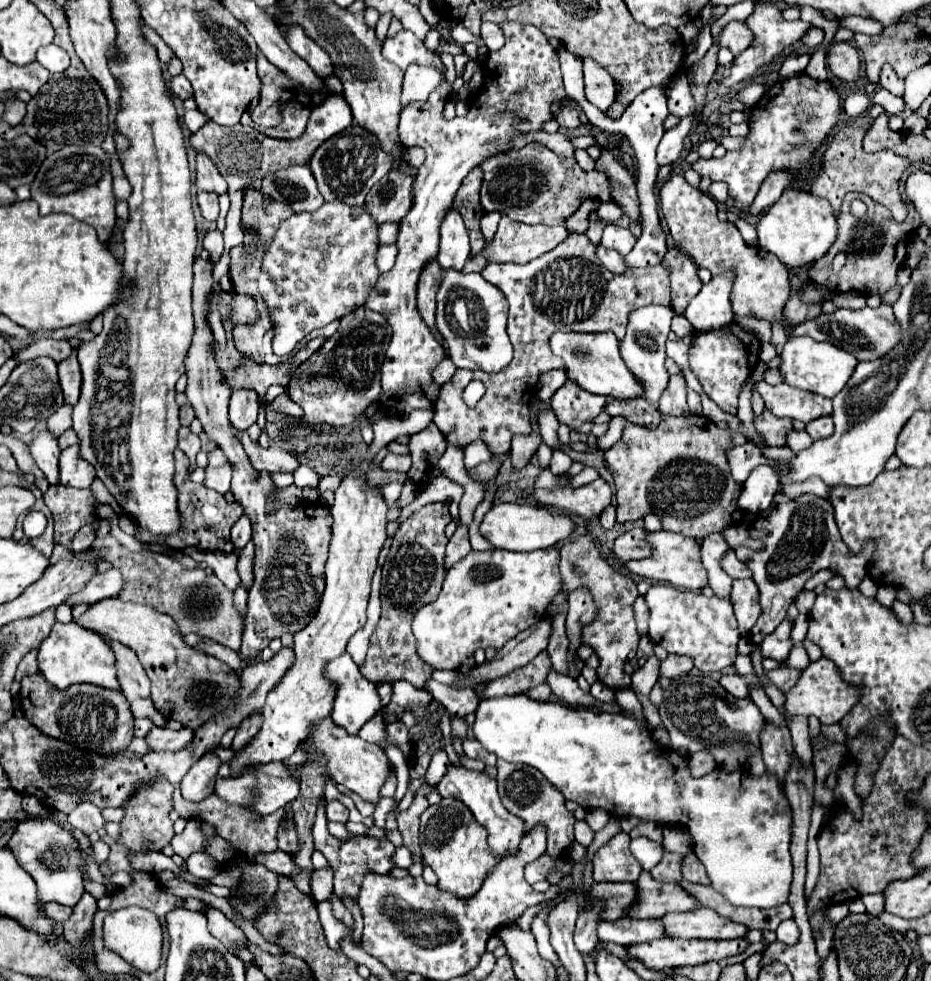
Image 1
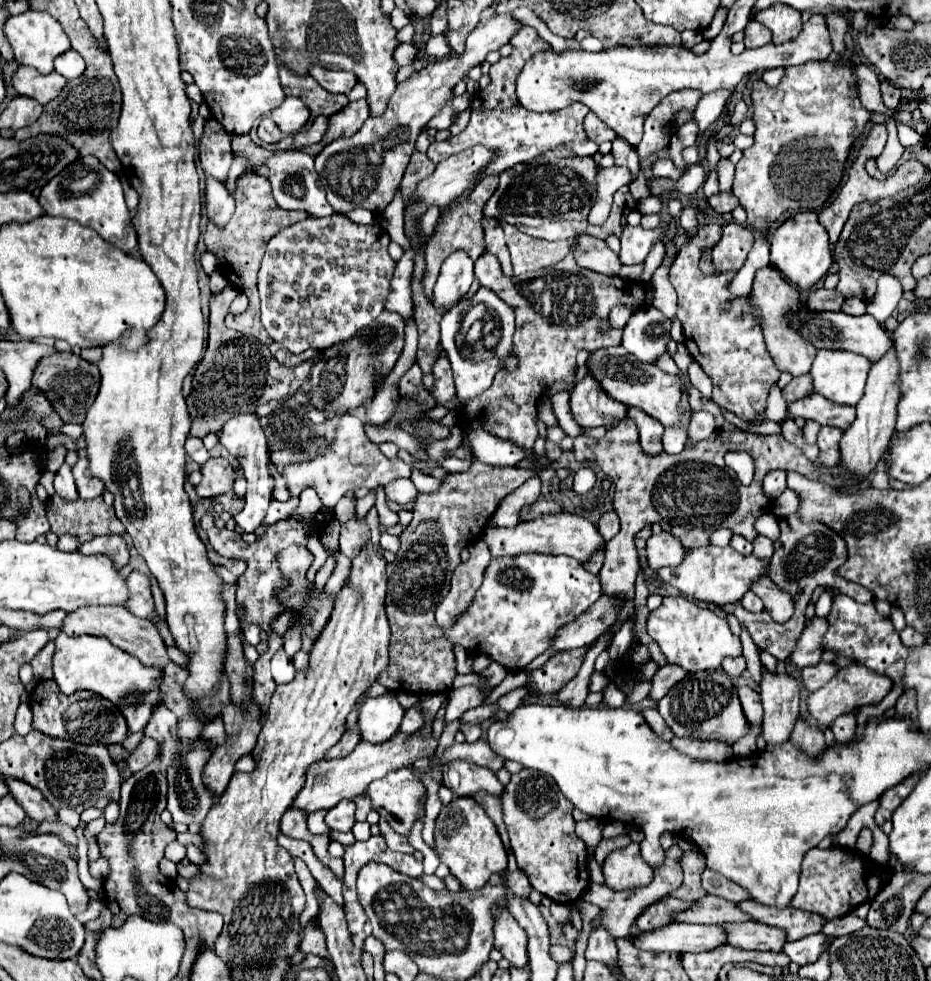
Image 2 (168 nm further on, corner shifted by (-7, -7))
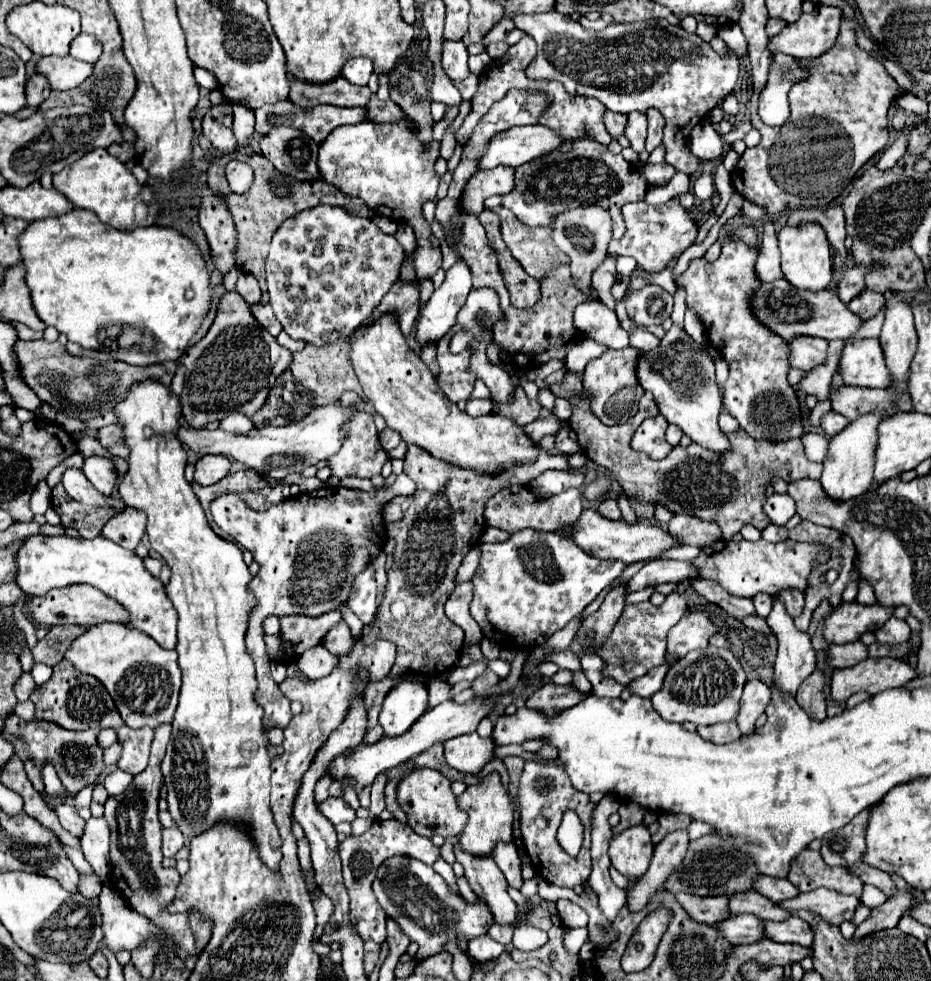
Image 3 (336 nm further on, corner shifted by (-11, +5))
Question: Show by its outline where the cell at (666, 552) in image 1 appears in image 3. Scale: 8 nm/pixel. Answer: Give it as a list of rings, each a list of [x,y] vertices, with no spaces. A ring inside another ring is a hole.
[[[718,540],[710,548],[712,552],[708,554],[706,550],[692,560],[694,568],[698,570],[696,580],[714,580],[718,582],[726,592],[734,596],[754,596],[758,592],[768,592],[776,594],[782,588],[806,588],[806,576],[810,574],[810,568],[814,562],[824,562],[828,560],[828,550],[824,546],[814,546],[814,544],[804,544],[804,542],[794,542],[794,540],[784,540],[784,542],[750,542],[750,540],[740,540],[740,542],[724,542]]]

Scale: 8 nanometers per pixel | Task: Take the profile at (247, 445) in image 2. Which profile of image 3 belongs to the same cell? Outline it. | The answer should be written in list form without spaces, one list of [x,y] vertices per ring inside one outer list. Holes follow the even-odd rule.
[[[232,412],[228,414],[222,422],[220,422],[220,428],[224,432],[232,432],[232,434],[242,434],[242,432],[250,432],[254,428],[254,422],[242,414],[242,412]]]

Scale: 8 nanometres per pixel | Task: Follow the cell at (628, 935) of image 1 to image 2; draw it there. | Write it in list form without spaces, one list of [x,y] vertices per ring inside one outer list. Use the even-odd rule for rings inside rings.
[[[668,924],[664,928],[642,932],[634,938],[634,946],[652,952],[710,952],[726,944],[724,926],[702,924]]]

